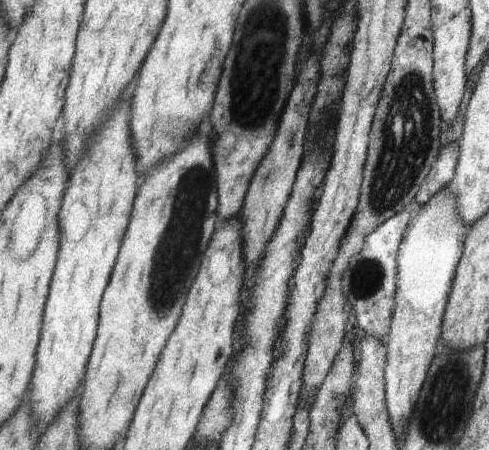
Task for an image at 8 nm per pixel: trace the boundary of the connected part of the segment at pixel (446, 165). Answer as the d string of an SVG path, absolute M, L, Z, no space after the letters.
M458 141L441 149L438 162L427 176L426 183L419 190L416 201L423 207L426 206L445 187L453 185L460 156Z

